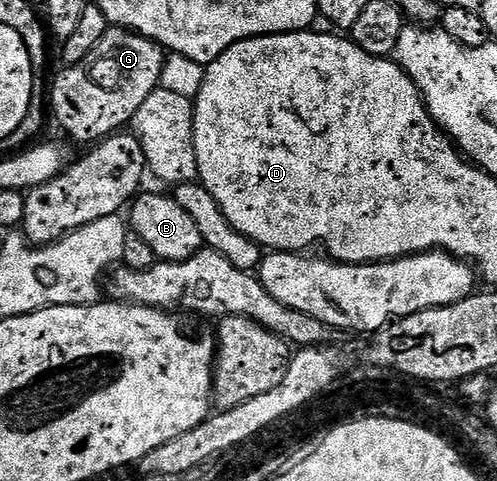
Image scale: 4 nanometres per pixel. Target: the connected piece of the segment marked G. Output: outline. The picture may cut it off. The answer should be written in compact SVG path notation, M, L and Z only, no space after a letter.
M108 26L105 37L97 41L97 46L93 48L93 53L89 53L89 57L85 57L79 63L64 66L64 71L56 79L54 76L49 87L54 122L57 121L63 126L63 131L69 138L76 139L79 143L87 143L86 145L94 145L107 136L116 134L130 124L137 109L144 104L155 88L160 86L164 60L164 48L151 39L125 27Z

